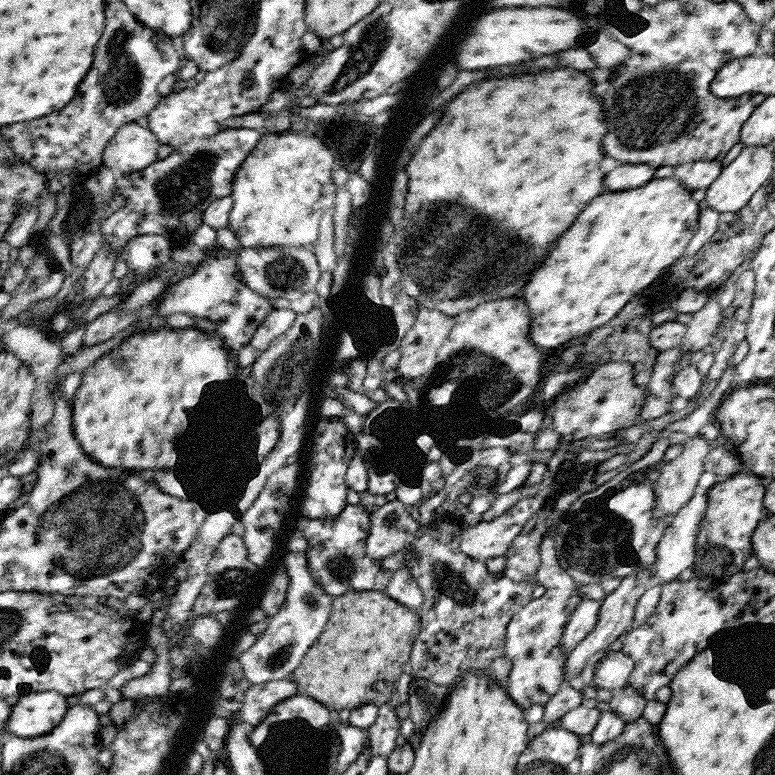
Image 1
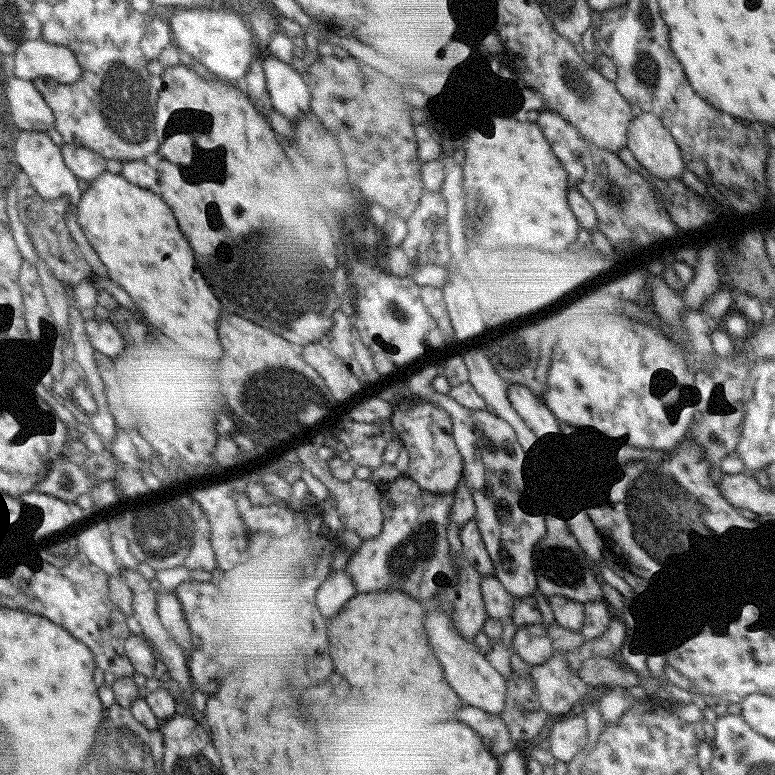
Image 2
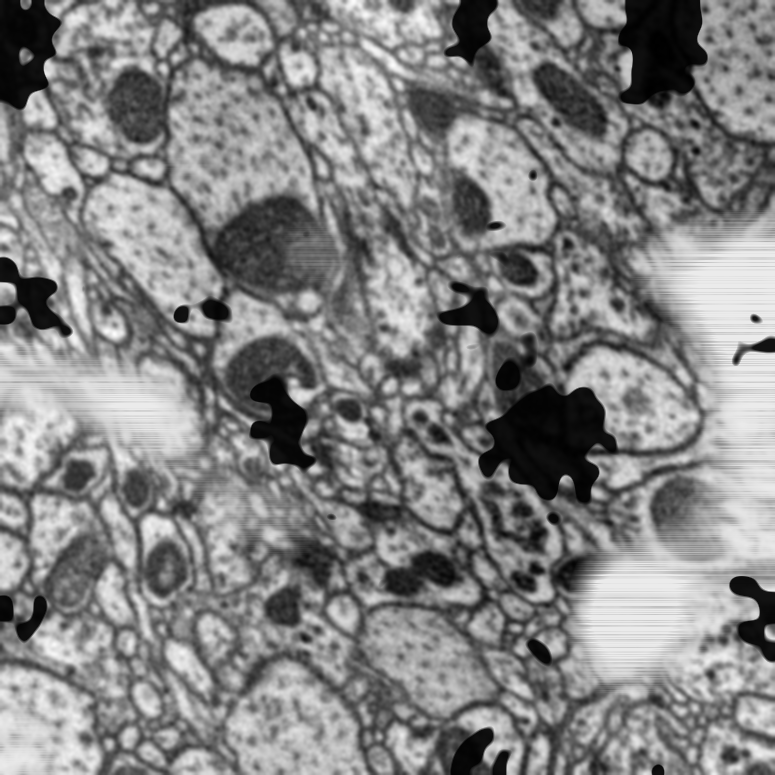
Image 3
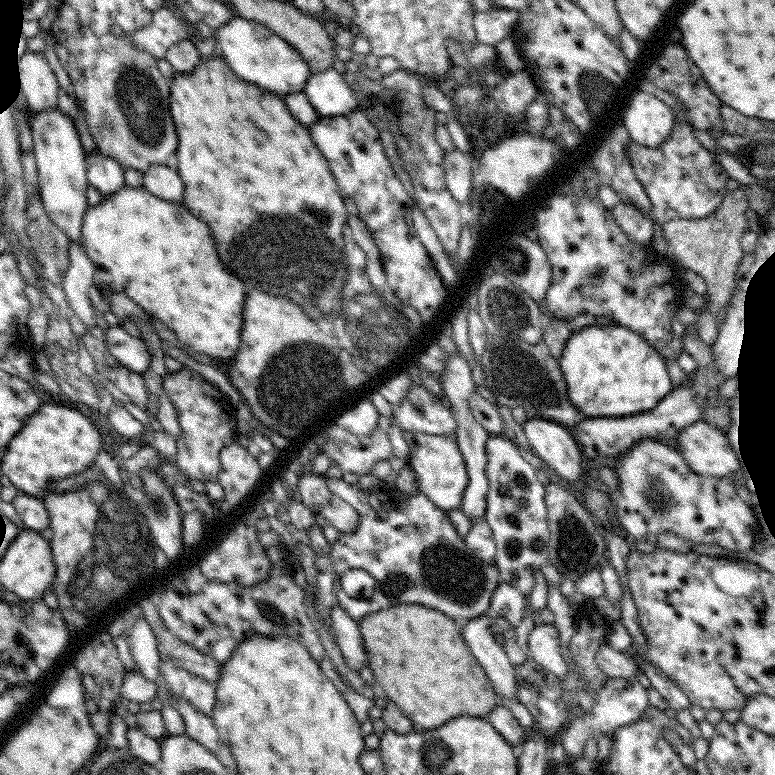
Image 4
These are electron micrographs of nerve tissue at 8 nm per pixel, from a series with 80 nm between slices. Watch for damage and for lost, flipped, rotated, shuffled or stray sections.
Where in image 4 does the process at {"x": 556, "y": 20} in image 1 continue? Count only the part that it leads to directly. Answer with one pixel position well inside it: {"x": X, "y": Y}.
{"x": 255, "y": 54}

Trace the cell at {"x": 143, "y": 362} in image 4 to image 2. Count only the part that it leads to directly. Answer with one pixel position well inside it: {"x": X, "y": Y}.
{"x": 105, "y": 337}

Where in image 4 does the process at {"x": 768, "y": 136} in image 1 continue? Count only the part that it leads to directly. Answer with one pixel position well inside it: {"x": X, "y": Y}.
{"x": 40, "y": 85}

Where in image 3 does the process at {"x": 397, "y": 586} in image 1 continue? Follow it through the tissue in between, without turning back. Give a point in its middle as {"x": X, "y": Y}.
{"x": 345, "y": 613}

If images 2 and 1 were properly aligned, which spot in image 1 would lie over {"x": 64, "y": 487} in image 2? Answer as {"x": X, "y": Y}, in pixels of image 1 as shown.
{"x": 720, "y": 466}

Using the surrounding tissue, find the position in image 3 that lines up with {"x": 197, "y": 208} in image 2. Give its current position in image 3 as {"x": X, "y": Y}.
{"x": 206, "y": 190}

